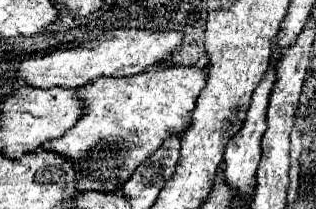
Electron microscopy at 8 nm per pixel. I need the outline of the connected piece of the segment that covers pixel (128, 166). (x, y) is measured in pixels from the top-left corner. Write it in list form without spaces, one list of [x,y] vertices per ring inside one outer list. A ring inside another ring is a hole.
[[[155,65],[139,75],[131,77],[99,77],[95,83],[79,89],[79,99],[85,101],[85,115],[79,123],[57,139],[51,139],[43,149],[67,155],[75,161],[81,177],[77,181],[79,191],[119,191],[131,173],[143,163],[165,139],[165,133],[181,133],[191,123],[191,111],[195,109],[199,91],[205,87],[205,67],[181,67],[181,65]]]

